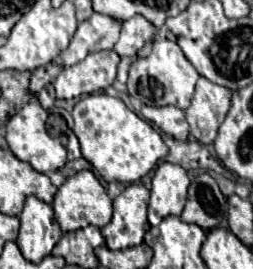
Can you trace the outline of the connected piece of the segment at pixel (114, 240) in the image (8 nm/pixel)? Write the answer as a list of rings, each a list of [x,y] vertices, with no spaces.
[[[137,182],[127,186],[113,200],[113,218],[101,228],[105,244],[111,250],[123,250],[143,244],[143,238],[151,224],[147,222],[149,190]]]

